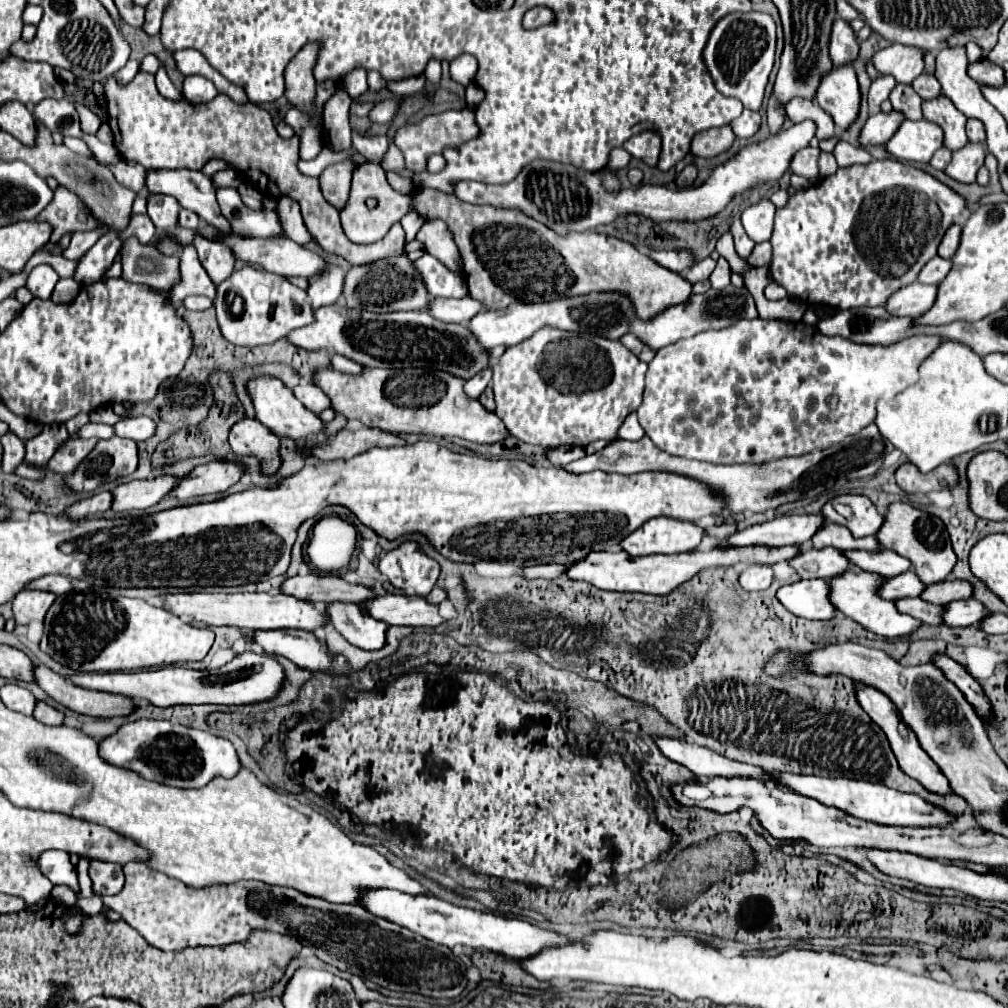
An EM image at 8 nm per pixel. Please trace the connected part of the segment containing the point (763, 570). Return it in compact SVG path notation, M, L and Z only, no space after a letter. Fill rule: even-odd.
M748 565L738 577L742 589L746 589L746 591L766 589L766 587L770 587L772 579L774 579L772 567L768 567L768 565Z

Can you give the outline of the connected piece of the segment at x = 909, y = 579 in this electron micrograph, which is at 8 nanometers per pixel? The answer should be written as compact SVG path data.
M906 571L898 577L892 577L884 583L880 595L884 599L904 599L904 597L920 597L922 591L926 589L926 585L918 579L918 575L914 571Z

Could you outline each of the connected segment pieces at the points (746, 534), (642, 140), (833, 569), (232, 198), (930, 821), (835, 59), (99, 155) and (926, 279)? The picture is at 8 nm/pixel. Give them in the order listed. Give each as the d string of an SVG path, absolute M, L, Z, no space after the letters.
M782 515L762 525L736 531L726 545L804 545L818 529L822 529L824 521L824 515Z
M644 131L642 135L636 135L634 139L628 139L622 145L632 157L642 159L646 165L654 167L658 163L658 155L660 155L660 137L656 133L648 133Z
M826 547L826 549L802 549L802 553L794 557L790 565L798 571L802 579L820 577L830 581L832 577L846 573L846 569L850 567L850 561L844 555L844 551Z
M222 187L216 189L216 198L222 213L226 219L230 219L230 225L234 227L236 235L242 237L266 237L266 235L282 235L282 227L276 215L276 199L266 197L262 211L248 209L238 189L234 187Z
M772 773L776 781L784 787L794 789L800 795L818 799L820 803L828 807L838 807L858 819L866 819L880 825L904 825L904 827L932 827L932 825L954 825L960 815L954 815L942 807L936 807L932 803L926 803L922 797L914 793L902 793L896 789L890 789L886 785L876 785L870 781L858 781L858 779L846 779L846 777L814 777L814 775L786 775L786 773Z
M836 19L834 27L832 27L832 37L830 37L830 59L834 67L842 67L842 65L850 65L852 61L856 61L860 51L856 33L852 31L852 27L842 21Z
M80 137L80 139L84 139L84 141L88 143L88 147L92 149L94 157L96 157L100 163L114 165L114 163L118 163L118 161L122 159L122 157L118 155L118 151L116 151L114 145L104 145L104 143L98 141L96 137Z
M934 257L930 259L930 263L926 263L926 267L920 271L918 275L918 281L920 283L932 283L932 285L938 285L946 275L948 271L952 269L952 261L950 259L942 259L942 257Z

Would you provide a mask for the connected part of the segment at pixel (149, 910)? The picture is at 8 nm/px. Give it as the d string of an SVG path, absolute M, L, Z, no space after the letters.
M136 861L124 865L124 875L124 889L114 897L102 899L104 905L118 911L148 943L164 951L180 951L196 945L220 947L246 939L252 929L266 929L294 935L306 945L314 945L322 961L328 959L326 963L340 971L364 975L368 981L392 991L410 991L442 999L456 997L466 987L466 967L448 947L376 917L358 905L330 903L292 887L268 885L262 881L238 881L192 889Z

